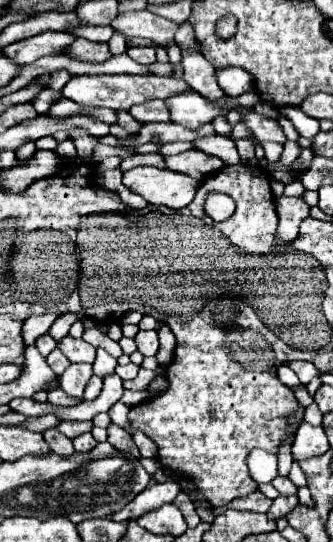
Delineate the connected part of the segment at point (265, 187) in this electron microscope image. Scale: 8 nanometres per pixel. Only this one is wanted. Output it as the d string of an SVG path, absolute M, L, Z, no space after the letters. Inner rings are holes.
M247 164L223 166L219 172L205 178L201 188L197 190L195 200L201 200L201 218L199 219L219 228L229 238L229 242L233 242L233 246L237 246L237 250L241 250L243 254L269 254L269 250L273 250L277 214L275 214L275 202L271 200L271 186L269 186L267 170L263 170L259 166L247 166ZM209 192L223 192L235 200L237 208L231 218L222 222L214 222L203 212L203 204L209 196Z

